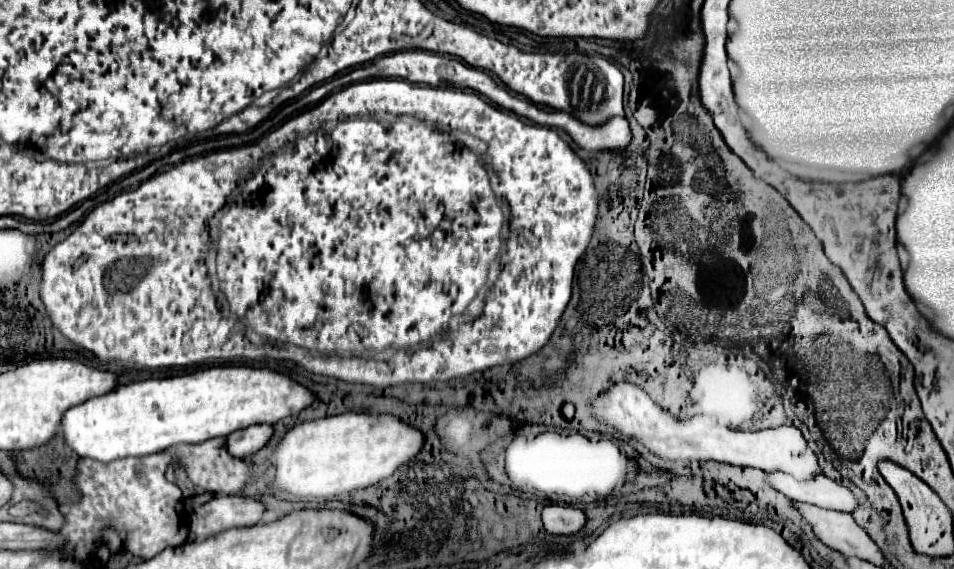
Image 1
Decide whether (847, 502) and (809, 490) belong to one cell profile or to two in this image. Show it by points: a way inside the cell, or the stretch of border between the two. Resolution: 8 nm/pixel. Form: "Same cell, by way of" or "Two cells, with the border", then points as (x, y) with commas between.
Same cell, by way of (828, 495)

